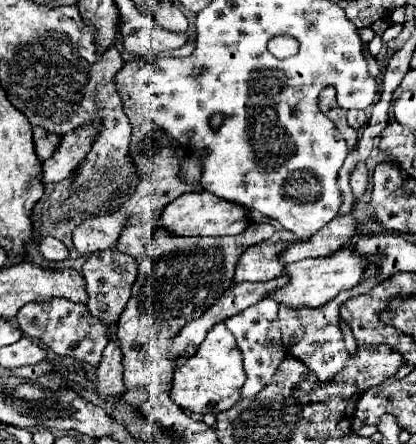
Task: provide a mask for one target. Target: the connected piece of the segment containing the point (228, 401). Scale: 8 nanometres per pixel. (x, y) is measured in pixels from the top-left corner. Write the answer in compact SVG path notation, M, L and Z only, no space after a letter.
M223 322L215 324L207 332L207 338L201 342L199 352L193 358L189 358L181 368L177 368L173 378L175 382L171 400L181 408L189 408L201 414L207 412L219 414L223 410L229 410L239 400L247 374L243 370L243 356L235 342L235 336L225 328Z

